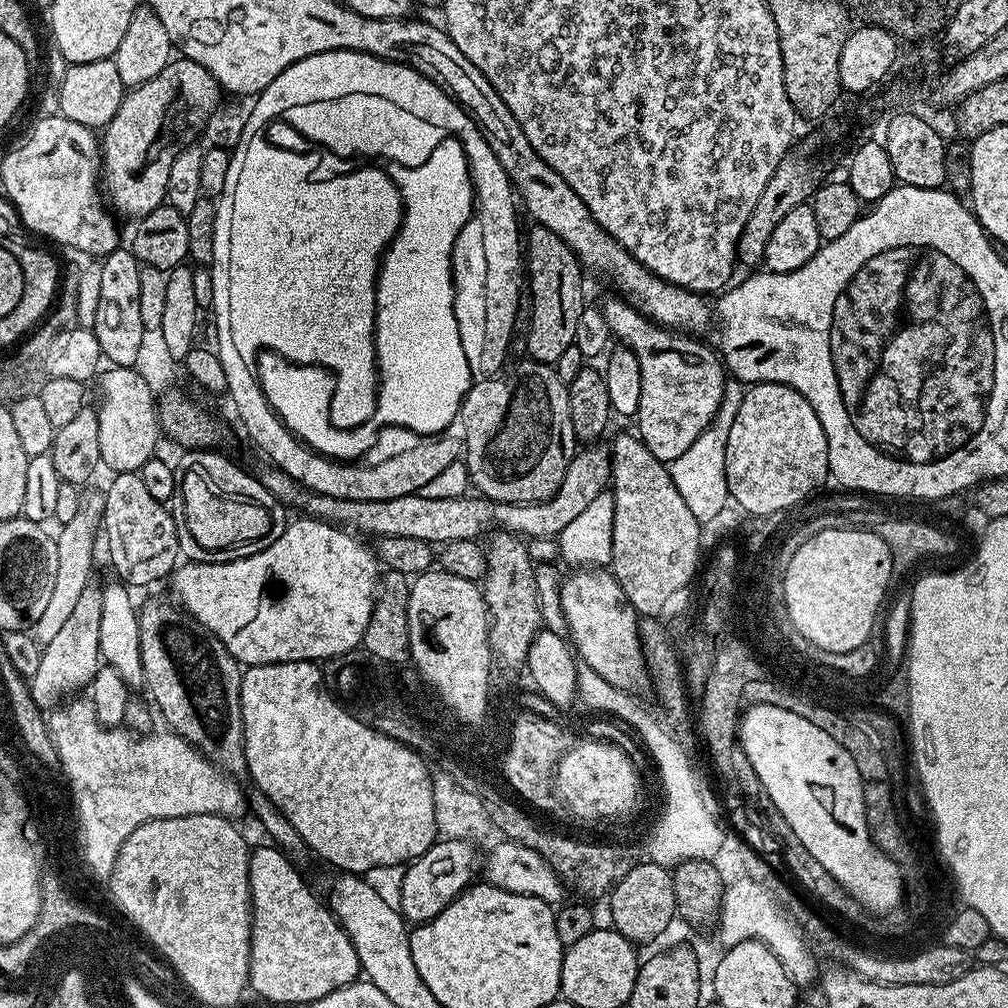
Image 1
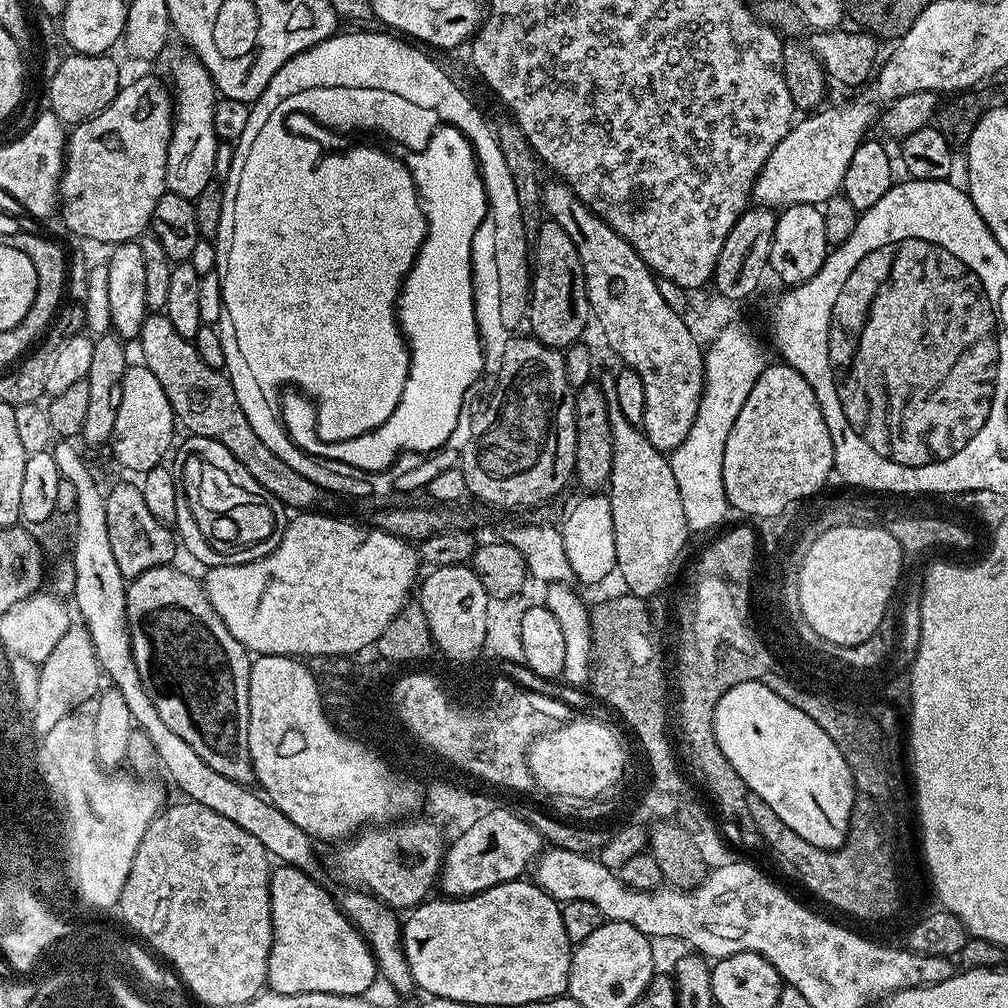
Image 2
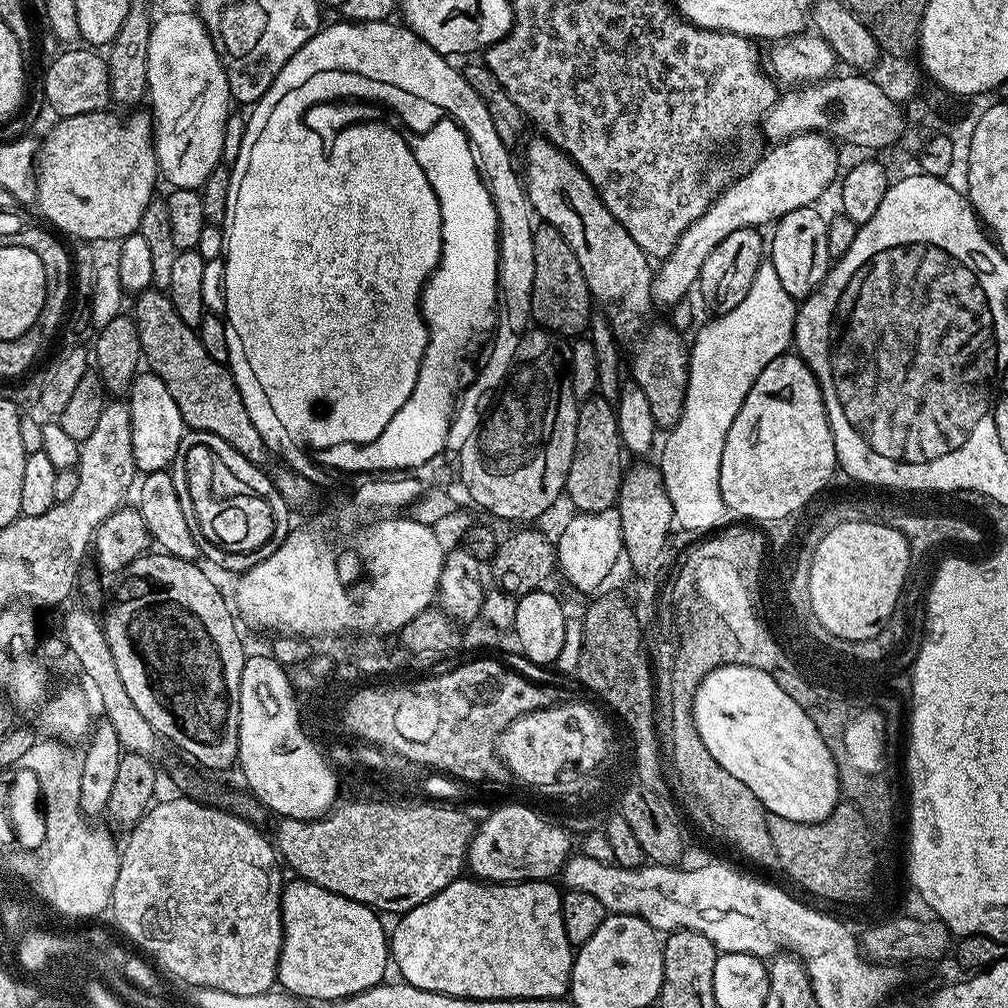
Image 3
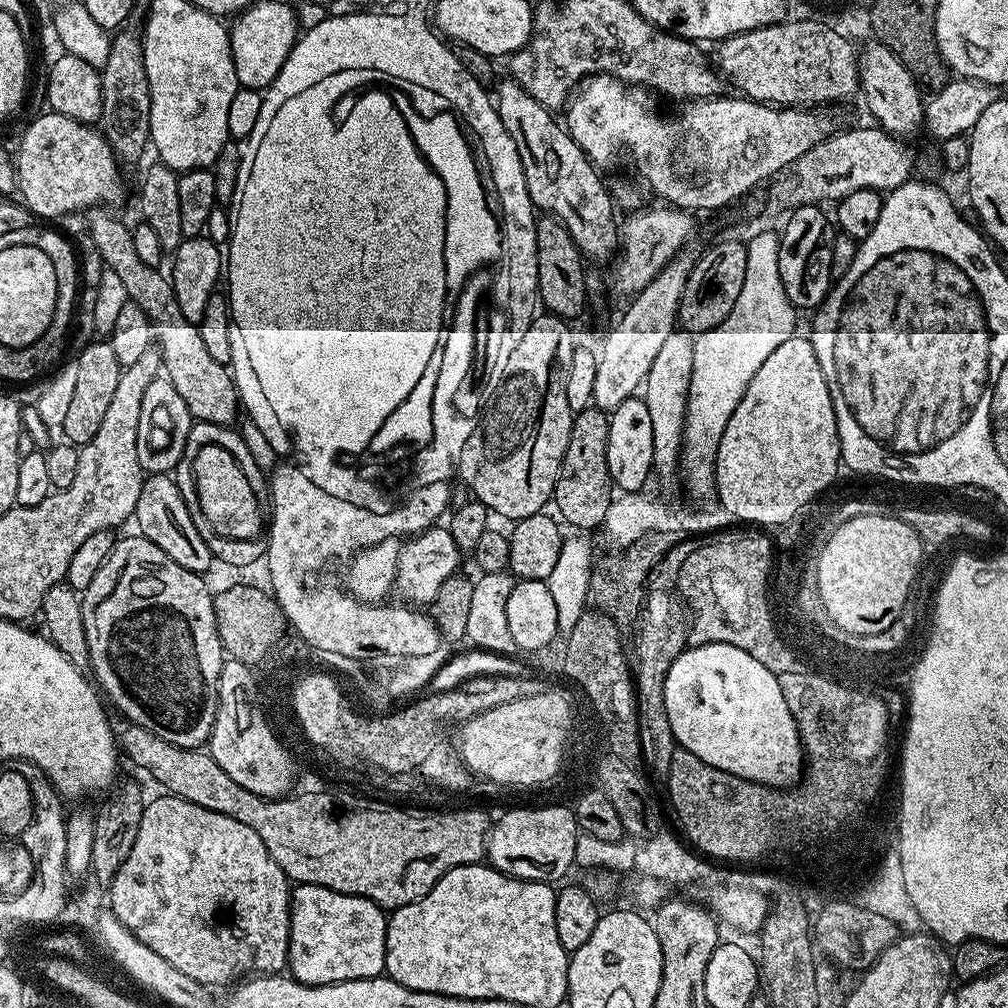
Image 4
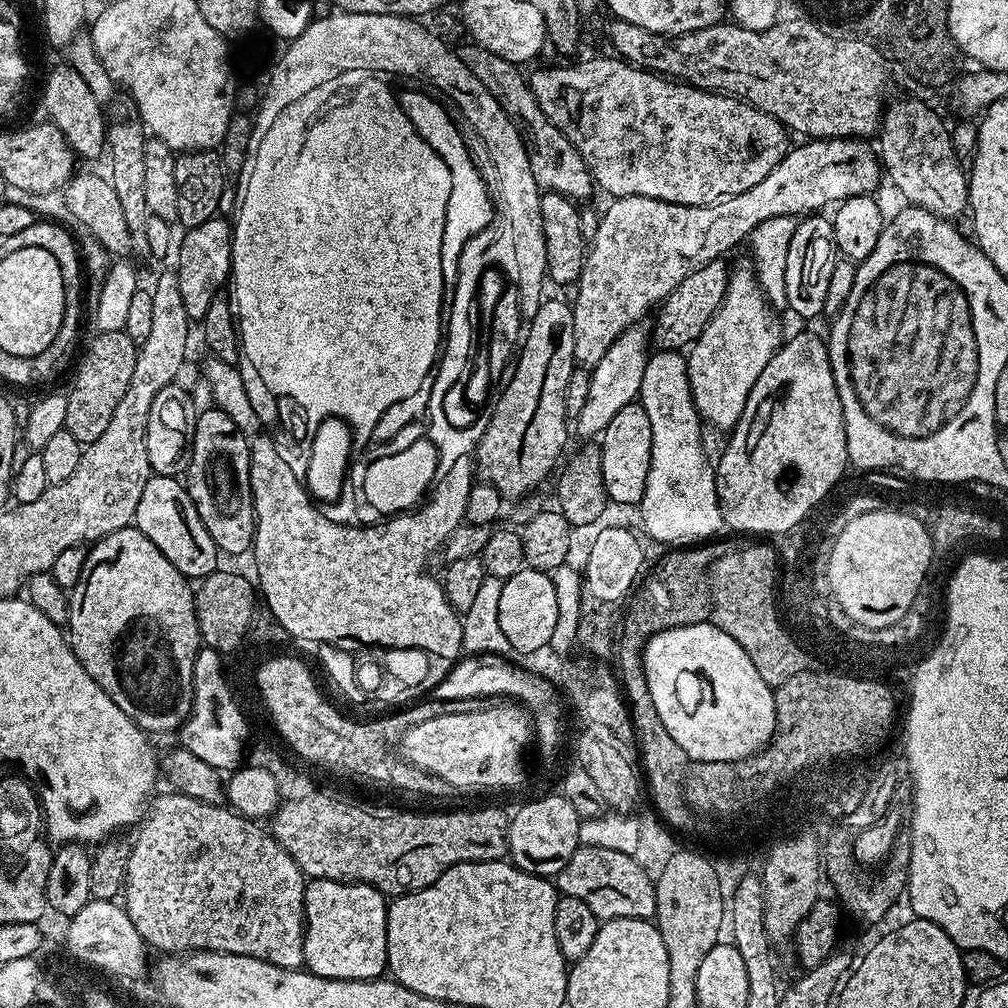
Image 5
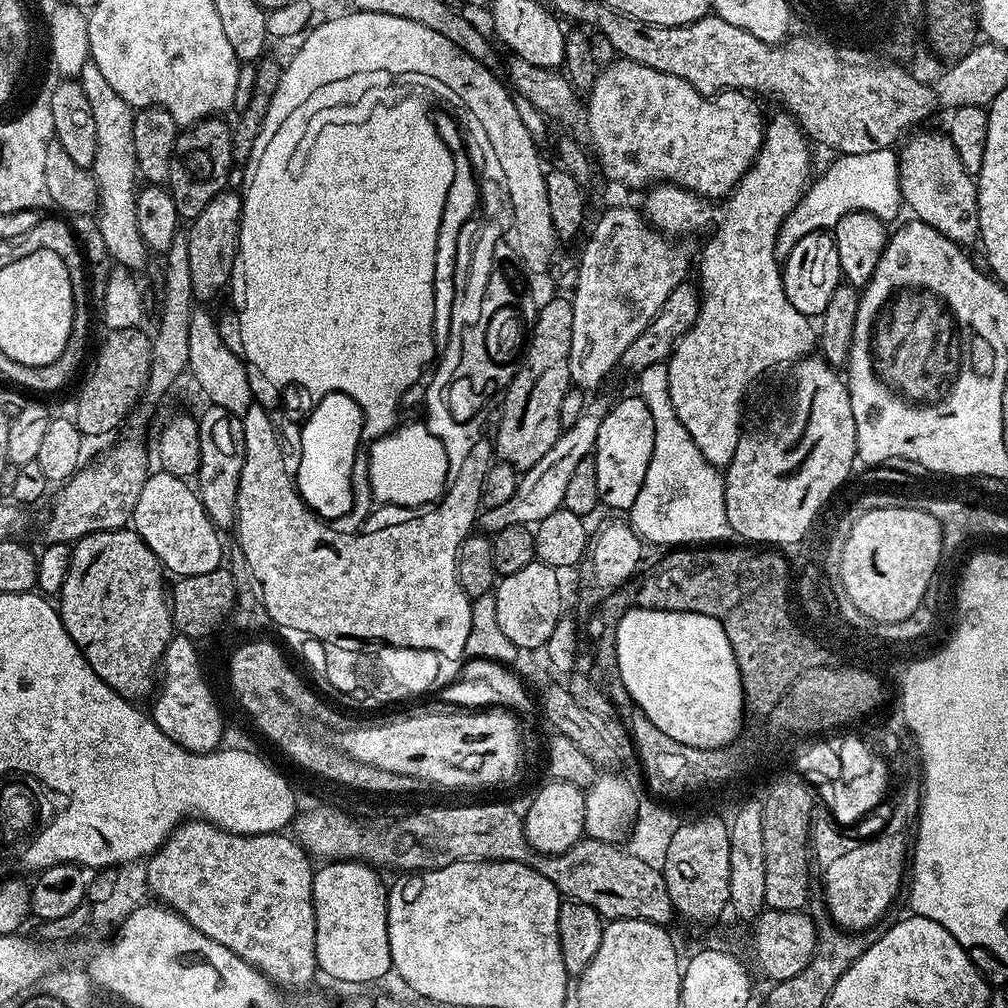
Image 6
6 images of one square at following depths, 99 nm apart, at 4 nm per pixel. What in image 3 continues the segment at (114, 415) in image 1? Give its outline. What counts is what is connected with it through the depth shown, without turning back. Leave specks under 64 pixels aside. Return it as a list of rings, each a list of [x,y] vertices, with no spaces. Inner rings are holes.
[[[151,370],[137,375],[130,385],[131,392],[132,400],[127,401],[127,406],[132,416],[132,453],[137,469],[144,474],[165,471],[176,459],[178,446],[186,431],[178,402],[170,398],[170,390],[166,390],[162,378],[158,378]]]

